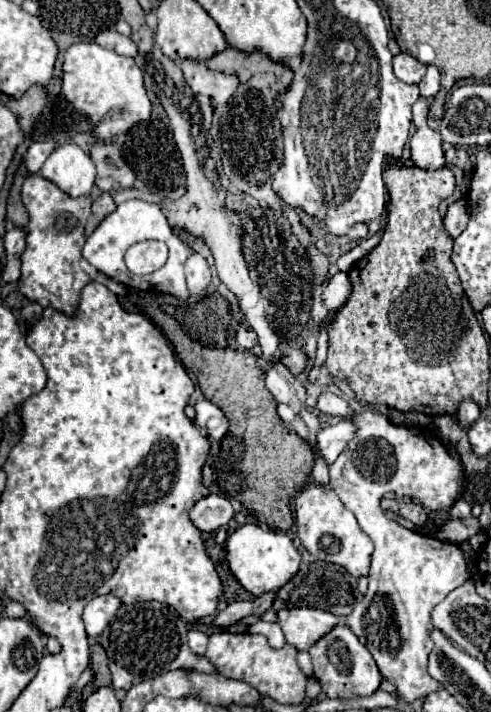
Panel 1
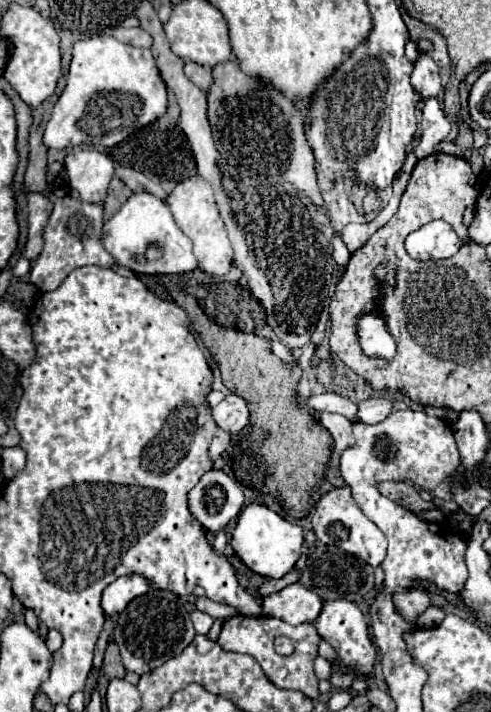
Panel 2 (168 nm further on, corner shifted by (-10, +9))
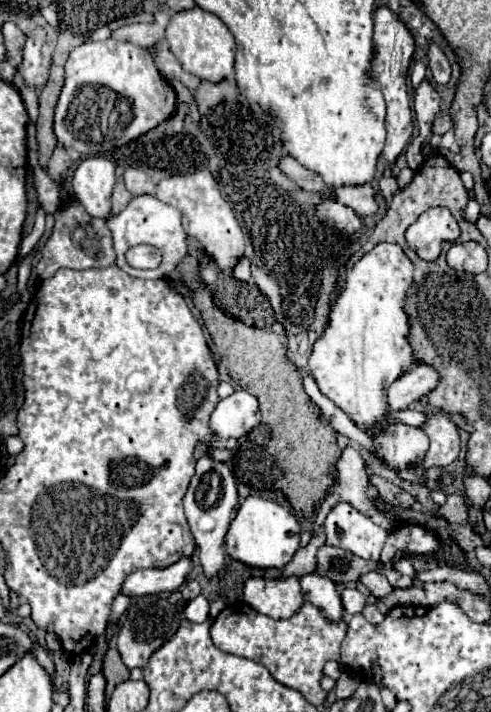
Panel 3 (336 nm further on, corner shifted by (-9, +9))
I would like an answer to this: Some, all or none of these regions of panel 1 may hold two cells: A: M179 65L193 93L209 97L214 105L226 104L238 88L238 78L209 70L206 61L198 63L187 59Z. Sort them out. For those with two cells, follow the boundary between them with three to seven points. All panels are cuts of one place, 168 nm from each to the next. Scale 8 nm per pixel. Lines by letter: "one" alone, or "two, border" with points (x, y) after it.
A: one

